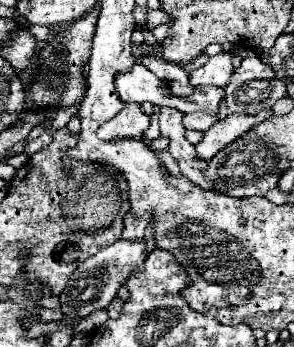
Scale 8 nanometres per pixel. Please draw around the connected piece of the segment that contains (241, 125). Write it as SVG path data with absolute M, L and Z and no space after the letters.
M261 111L257 115L227 115L223 121L211 125L211 129L207 129L203 133L203 139L195 145L195 155L201 161L209 161L215 153L219 153L227 143L231 143L233 139L241 137L243 133L247 133L253 125L265 121L267 117L271 117L271 111Z

